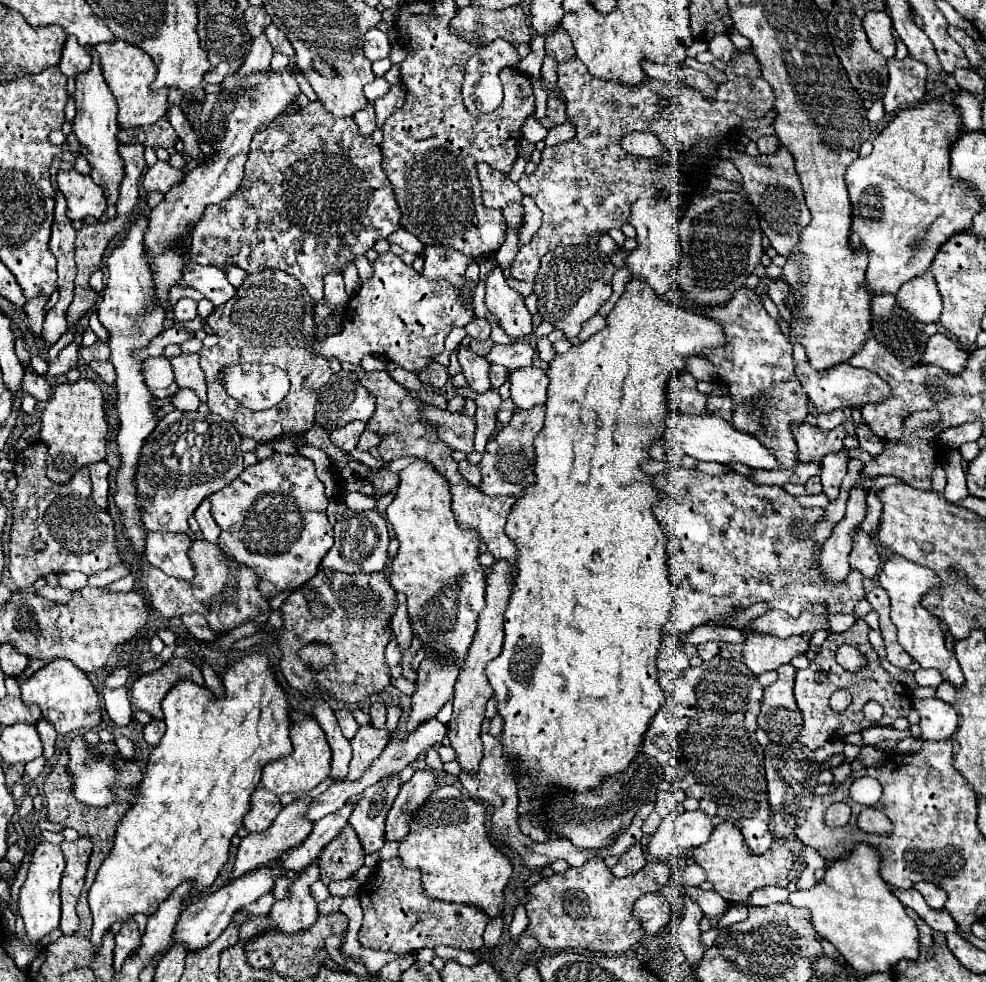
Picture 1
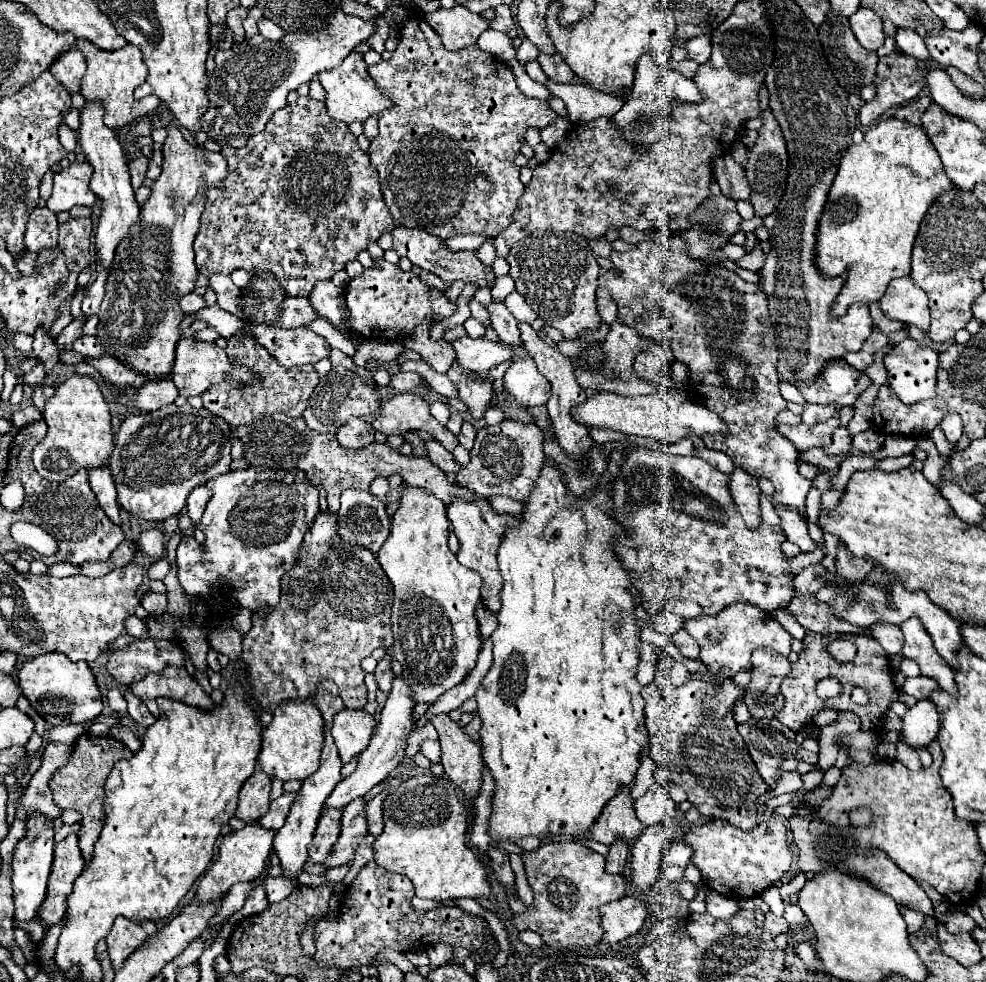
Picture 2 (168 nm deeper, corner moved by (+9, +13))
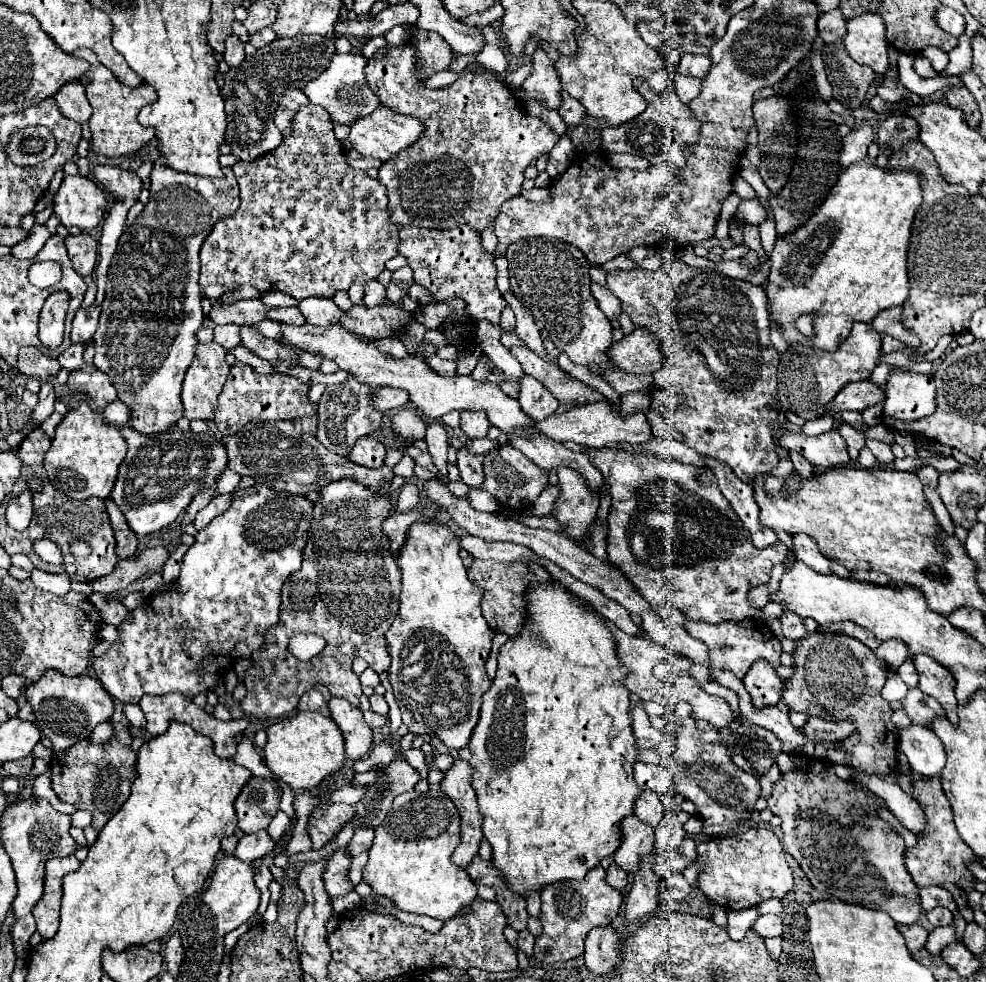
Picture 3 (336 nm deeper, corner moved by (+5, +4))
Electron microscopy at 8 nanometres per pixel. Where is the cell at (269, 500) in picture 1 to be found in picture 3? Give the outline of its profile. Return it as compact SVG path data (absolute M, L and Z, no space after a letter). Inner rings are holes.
M253 485L253 487L237 489L235 493L231 493L231 497L233 497L233 505L223 515L215 517L205 529L197 531L197 535L195 535L197 543L193 543L189 547L189 551L185 553L185 557L183 557L181 575L177 579L179 591L165 591L165 593L161 593L159 595L161 605L143 605L143 607L131 611L131 617L119 625L121 641L111 645L111 649L103 657L95 657L93 659L91 665L93 665L99 681L103 683L107 693L111 697L119 699L121 703L139 703L139 699L145 693L165 695L165 693L171 693L171 691L179 691L185 697L193 699L195 695L205 693L207 689L213 689L217 685L215 677L217 677L217 673L223 673L229 667L229 657L249 657L261 645L263 635L267 631L271 631L273 625L277 625L277 621L279 621L279 605L281 605L281 587L283 587L283 583L287 581L287 577L293 571L301 569L301 553L303 553L305 541L307 541L307 531L309 531L309 525L311 525L311 519L313 519L313 503L307 497L303 497L303 495L275 491L275 489L265 487L265 485Z

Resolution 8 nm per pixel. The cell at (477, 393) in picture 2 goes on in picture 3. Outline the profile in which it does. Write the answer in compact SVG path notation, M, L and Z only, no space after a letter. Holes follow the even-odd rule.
M465 411L465 413L461 413L461 429L471 439L485 437L487 427L489 427L489 419L485 417L485 413L481 413L481 411Z

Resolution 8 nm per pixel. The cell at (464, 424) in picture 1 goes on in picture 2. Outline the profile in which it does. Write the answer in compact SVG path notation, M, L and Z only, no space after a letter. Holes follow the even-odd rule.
M395 394L377 414L373 426L377 432L387 436L405 434L409 430L425 430L449 452L457 446L457 438L429 414L429 404L419 394Z

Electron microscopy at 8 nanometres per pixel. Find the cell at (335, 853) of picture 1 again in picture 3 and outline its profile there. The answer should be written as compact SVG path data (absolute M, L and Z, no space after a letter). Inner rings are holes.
M331 803L325 807L319 807L311 817L309 817L309 837L313 843L313 849L319 851L323 849L333 835L347 823L353 819L353 807L345 805L345 803Z

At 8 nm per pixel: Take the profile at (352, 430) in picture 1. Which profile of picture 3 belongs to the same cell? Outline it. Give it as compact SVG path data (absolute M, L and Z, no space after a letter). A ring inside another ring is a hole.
M361 437L361 441L351 449L349 459L365 467L381 467L385 459L385 445L373 437Z

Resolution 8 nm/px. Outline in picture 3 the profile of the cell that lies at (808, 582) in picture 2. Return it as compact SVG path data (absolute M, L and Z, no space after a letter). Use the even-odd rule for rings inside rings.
M783 611L781 621L783 621L783 635L785 635L785 637L801 639L801 637L807 635L805 623L803 623L803 619L799 619L797 615L793 615L793 613L789 613L789 611Z

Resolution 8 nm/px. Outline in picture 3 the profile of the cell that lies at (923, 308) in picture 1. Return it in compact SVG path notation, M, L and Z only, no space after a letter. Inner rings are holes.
M893 307L893 309L887 309L885 313L879 313L873 319L871 327L877 333L891 335L909 347L917 347L921 343L921 341L917 341L915 333L909 333L909 329L905 329L905 325L901 325L901 307Z

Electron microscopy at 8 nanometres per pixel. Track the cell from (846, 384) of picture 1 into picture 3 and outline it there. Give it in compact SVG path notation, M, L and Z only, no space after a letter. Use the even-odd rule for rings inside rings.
M857 381L845 385L835 397L833 397L833 409L827 409L829 413L843 413L843 411L863 411L871 405L877 405L883 401L883 391L871 383L871 381Z

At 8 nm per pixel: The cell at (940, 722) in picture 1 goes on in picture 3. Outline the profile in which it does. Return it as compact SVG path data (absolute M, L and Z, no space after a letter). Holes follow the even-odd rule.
M909 725L899 731L899 749L907 755L909 767L919 775L933 777L945 767L945 749L931 727Z

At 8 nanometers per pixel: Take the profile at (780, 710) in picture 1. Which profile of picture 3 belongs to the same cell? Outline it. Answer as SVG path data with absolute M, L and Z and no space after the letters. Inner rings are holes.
M755 661L749 673L745 675L743 683L747 683L745 689L749 691L751 701L757 709L777 705L785 687L783 685L785 681L777 675L775 667L769 665L767 661Z

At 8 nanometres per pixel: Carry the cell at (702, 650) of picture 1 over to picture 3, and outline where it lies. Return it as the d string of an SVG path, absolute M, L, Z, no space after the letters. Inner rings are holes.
M693 663L689 671L693 673L693 677L695 677L695 679L697 679L701 685L705 685L705 683L709 683L709 681L711 681L711 679L709 679L709 667L705 667L705 665Z

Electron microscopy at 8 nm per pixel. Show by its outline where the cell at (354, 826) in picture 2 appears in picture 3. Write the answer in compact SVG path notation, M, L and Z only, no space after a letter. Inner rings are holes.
M337 849L337 853L329 857L329 861L325 863L325 873L323 873L325 891L329 893L329 897L345 895L353 891L353 883L347 877L349 867L351 867L351 857L347 849Z

